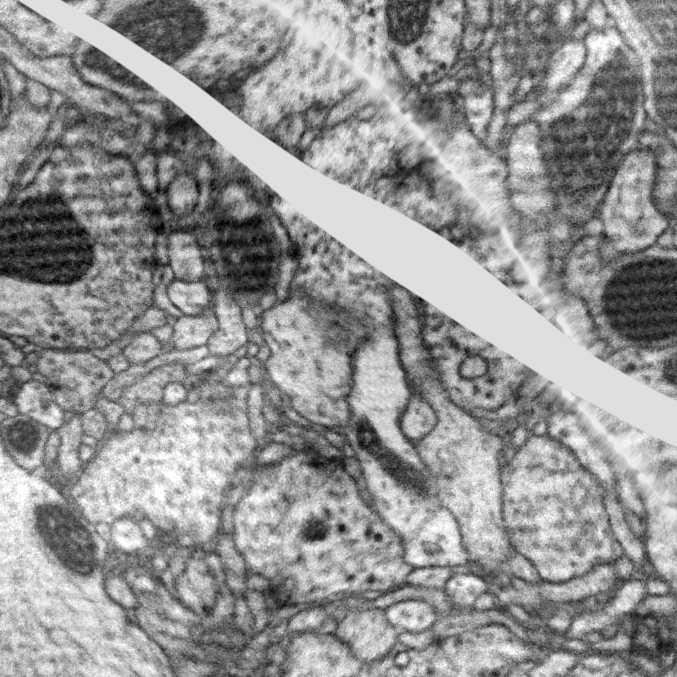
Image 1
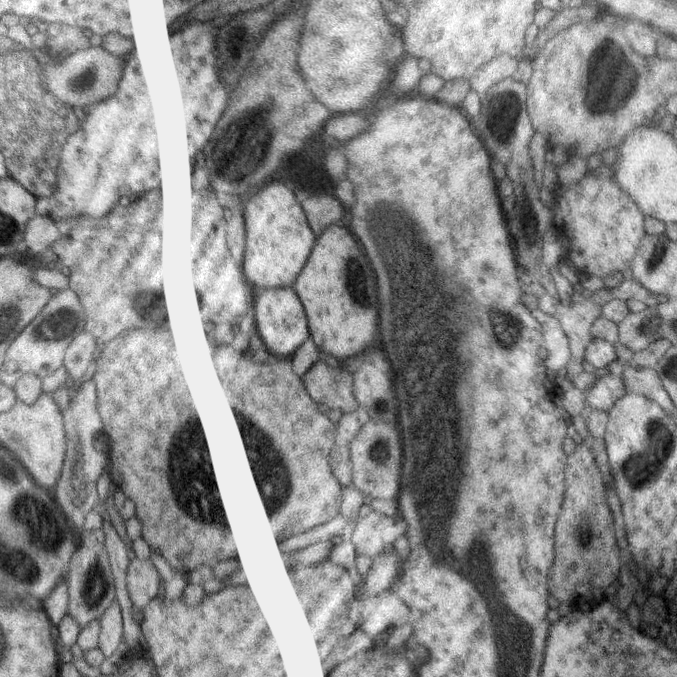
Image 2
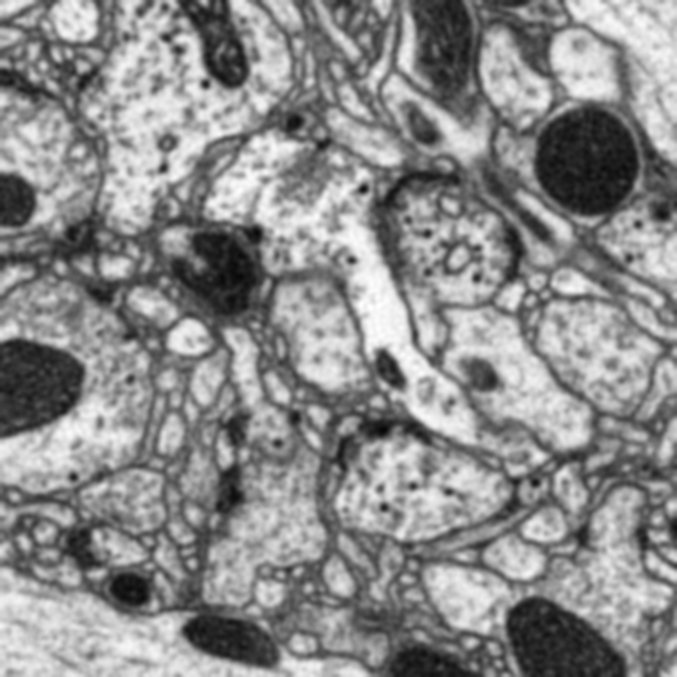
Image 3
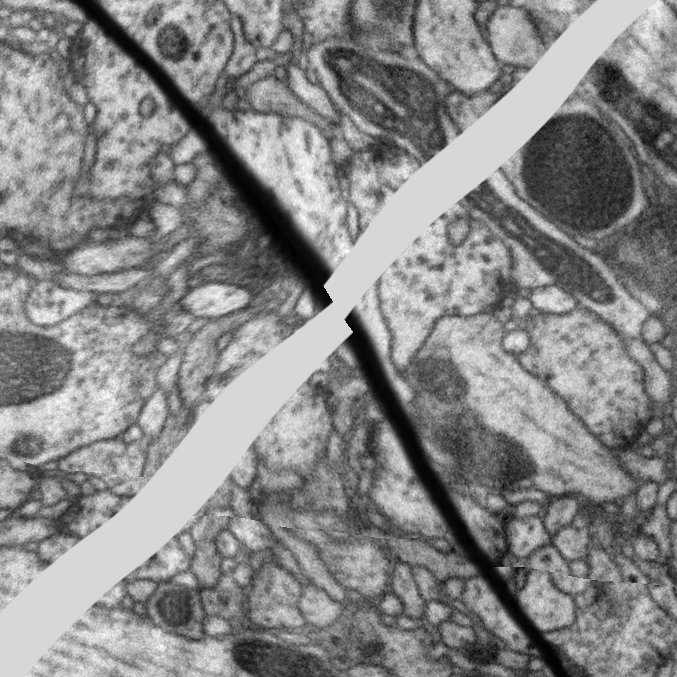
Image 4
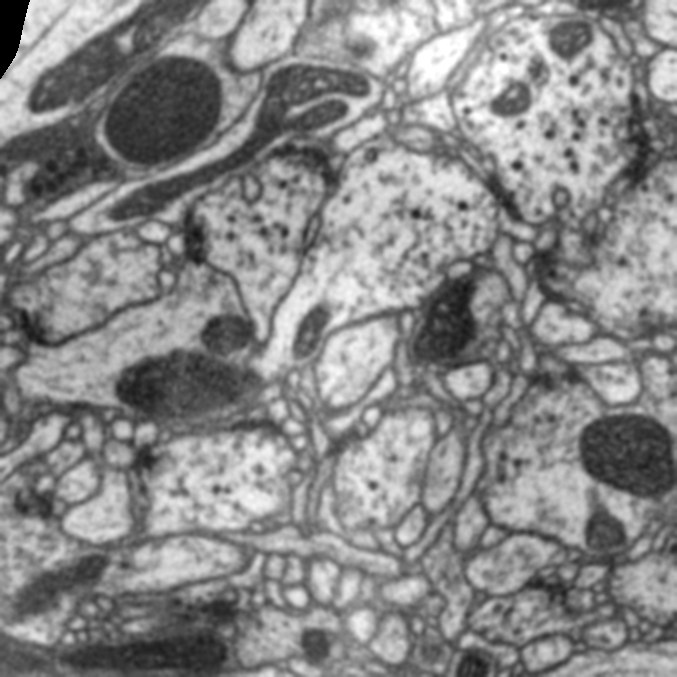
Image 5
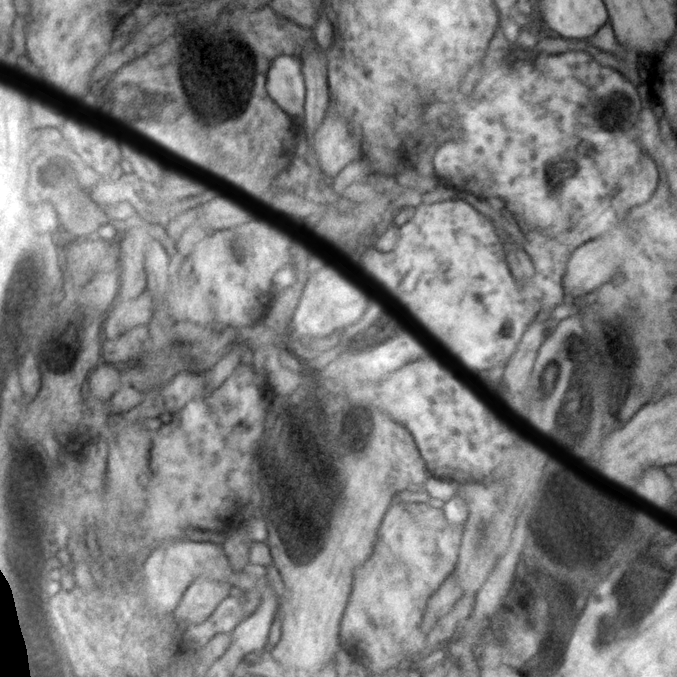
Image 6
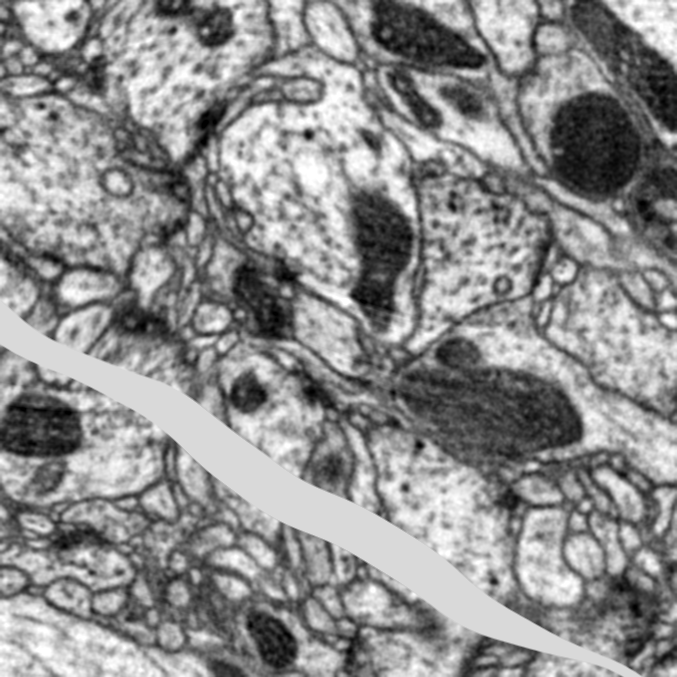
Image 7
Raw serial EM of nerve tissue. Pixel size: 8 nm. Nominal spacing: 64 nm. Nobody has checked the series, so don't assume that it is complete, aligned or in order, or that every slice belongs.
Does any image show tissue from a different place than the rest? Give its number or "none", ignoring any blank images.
2

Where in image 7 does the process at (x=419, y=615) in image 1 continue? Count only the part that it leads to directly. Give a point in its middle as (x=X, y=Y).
(x=582, y=554)

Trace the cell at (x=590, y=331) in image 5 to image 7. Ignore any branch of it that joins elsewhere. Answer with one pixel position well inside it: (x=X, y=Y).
(x=151, y=269)

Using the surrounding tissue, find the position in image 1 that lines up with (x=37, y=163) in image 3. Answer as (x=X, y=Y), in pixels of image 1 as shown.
(x=227, y=10)

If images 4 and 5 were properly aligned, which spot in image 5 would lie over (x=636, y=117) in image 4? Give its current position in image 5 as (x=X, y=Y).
(x=113, y=56)

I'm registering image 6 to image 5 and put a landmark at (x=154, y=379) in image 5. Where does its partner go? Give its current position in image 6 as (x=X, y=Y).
(x=309, y=518)

